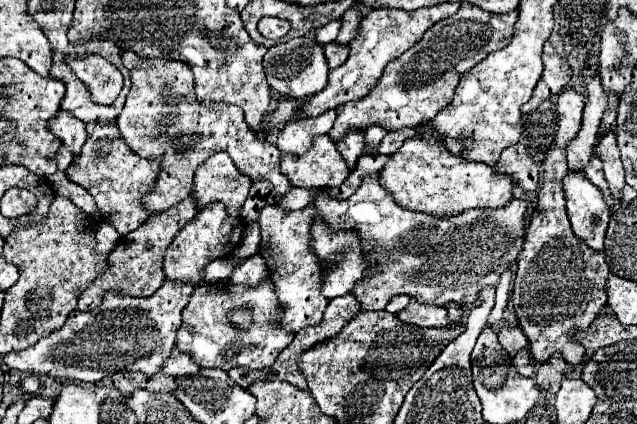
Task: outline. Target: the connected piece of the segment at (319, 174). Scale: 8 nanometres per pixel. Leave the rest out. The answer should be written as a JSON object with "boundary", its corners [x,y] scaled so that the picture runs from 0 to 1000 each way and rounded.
{"boundary":[[[496,321],[490,349],[477,363],[443,363],[440,396],[468,443],[524,443],[549,410],[518,321]]]}

